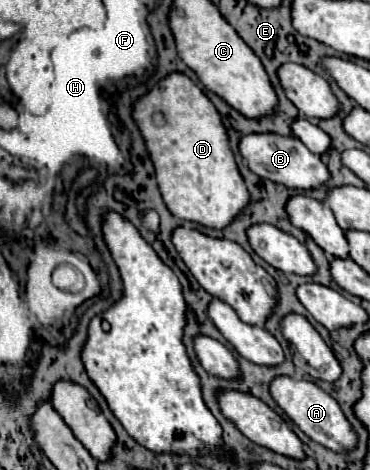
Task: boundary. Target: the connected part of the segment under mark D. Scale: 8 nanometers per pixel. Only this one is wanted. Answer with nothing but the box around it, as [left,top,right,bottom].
[133,71,249,227]

